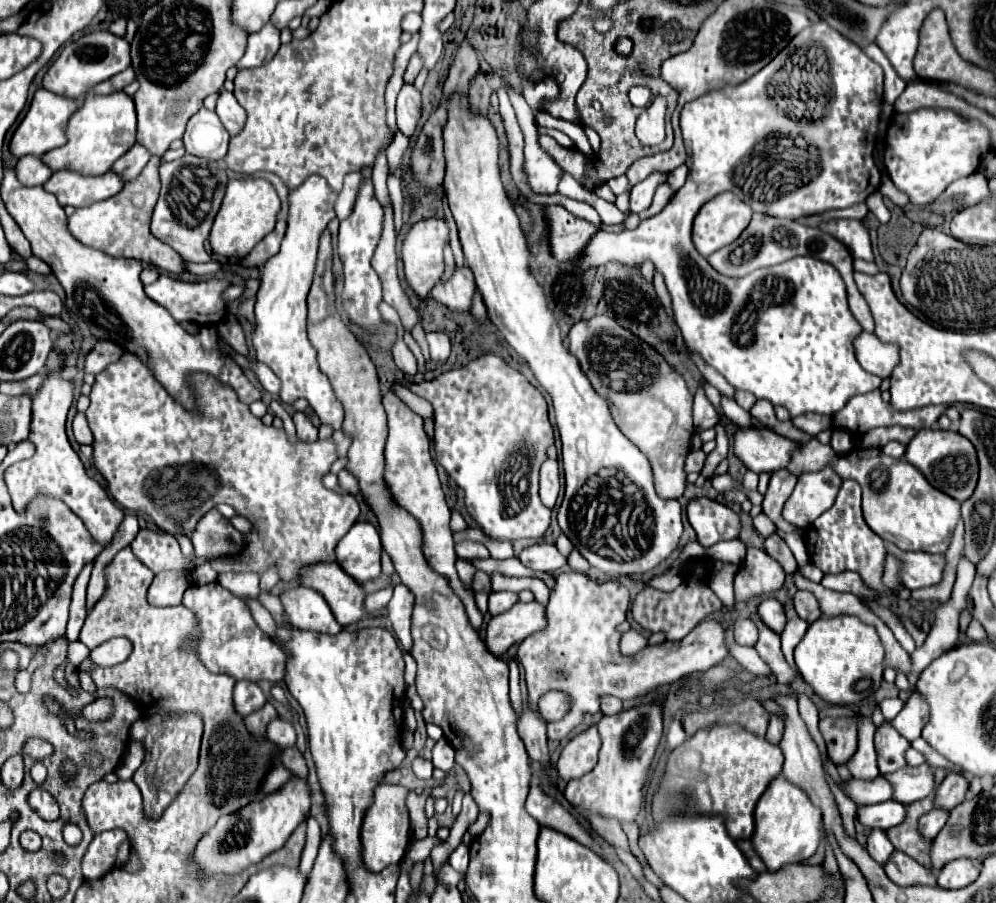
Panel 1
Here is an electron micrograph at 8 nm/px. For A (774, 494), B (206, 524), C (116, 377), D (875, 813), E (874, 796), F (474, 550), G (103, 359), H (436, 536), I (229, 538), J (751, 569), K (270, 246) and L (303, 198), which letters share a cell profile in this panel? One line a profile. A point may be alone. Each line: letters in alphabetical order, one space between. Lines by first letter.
A
B I
C
D
E
F
G
H
J
K
L

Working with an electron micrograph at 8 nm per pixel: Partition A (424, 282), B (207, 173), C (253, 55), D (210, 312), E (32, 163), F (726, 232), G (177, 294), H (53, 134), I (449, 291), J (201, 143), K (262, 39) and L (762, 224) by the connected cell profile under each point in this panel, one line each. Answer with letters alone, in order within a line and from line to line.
A
B
C K
D G
E
F
H
I
J
L

